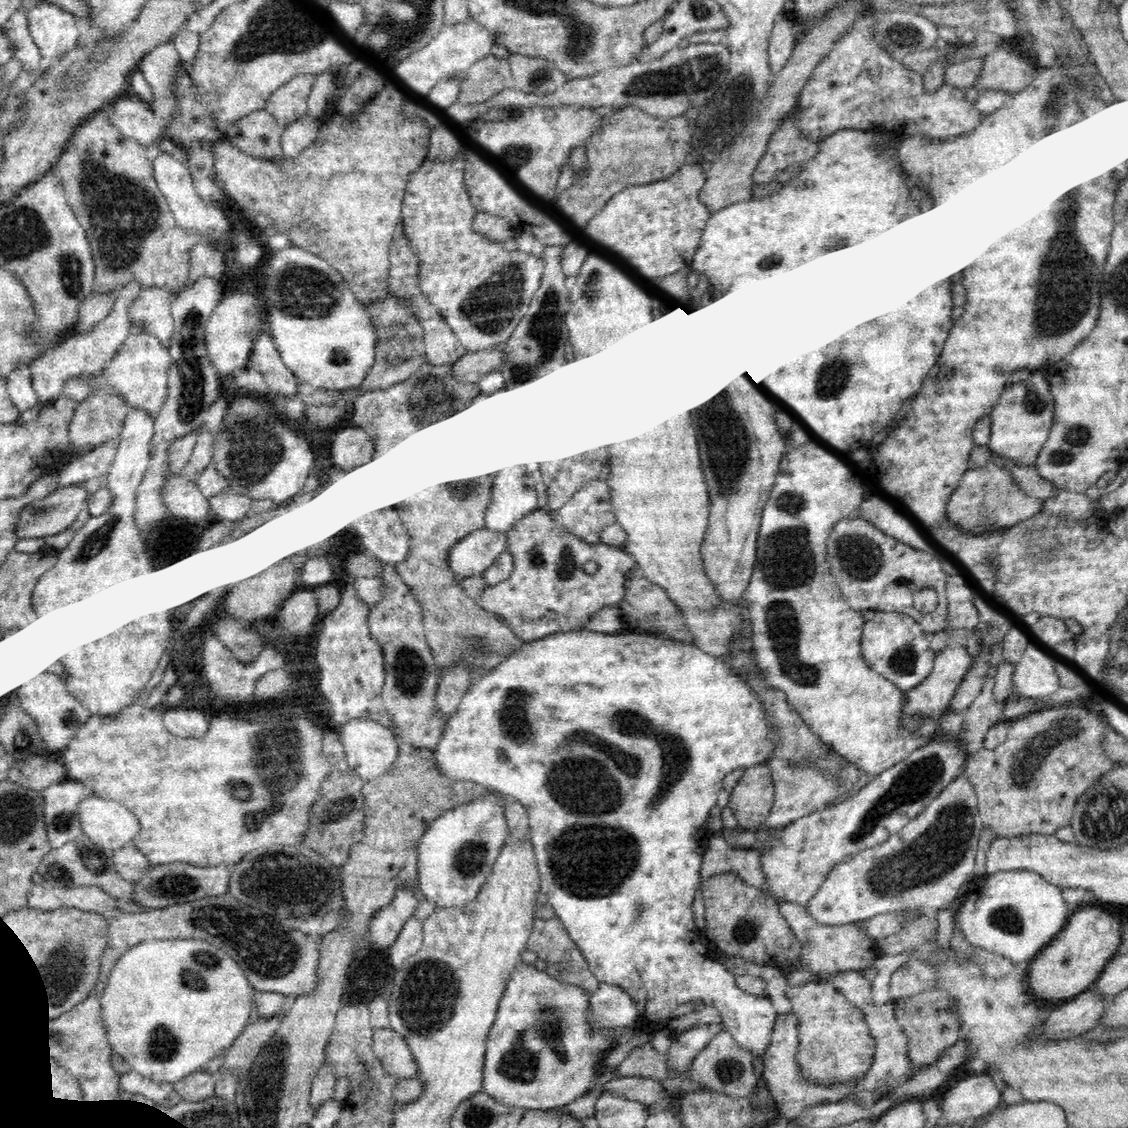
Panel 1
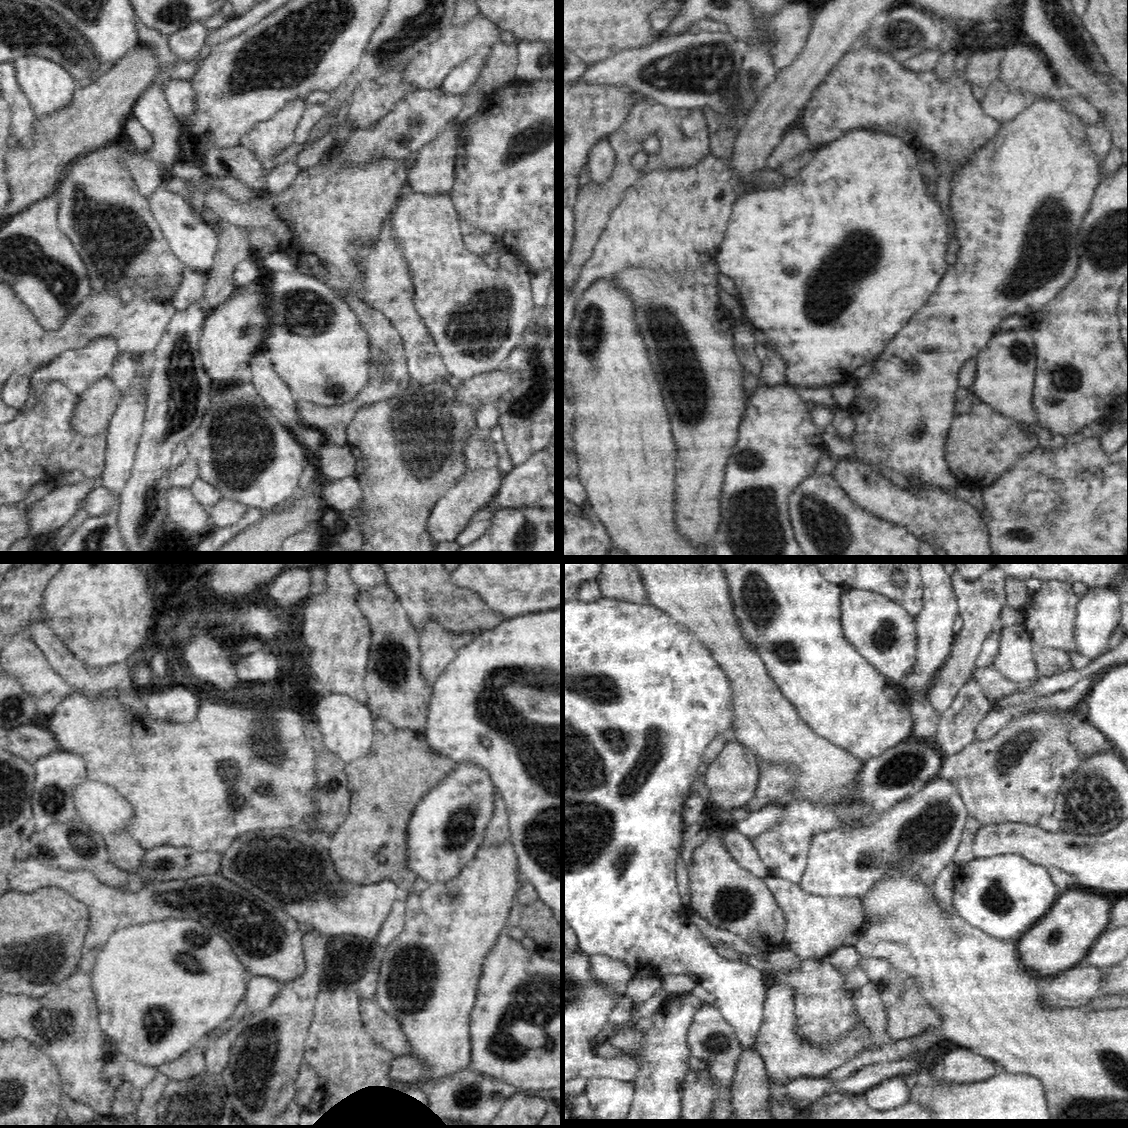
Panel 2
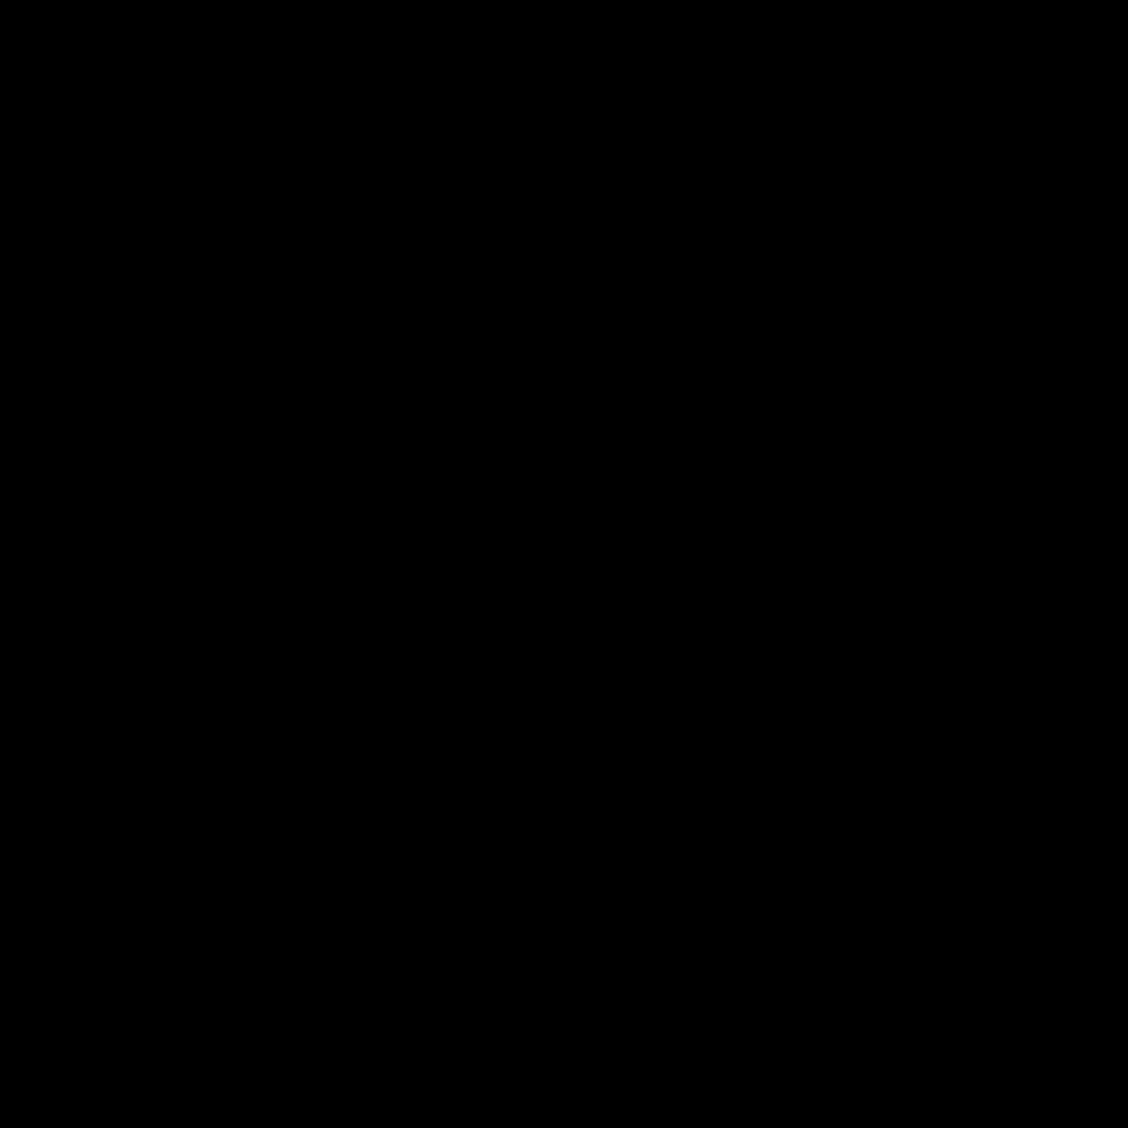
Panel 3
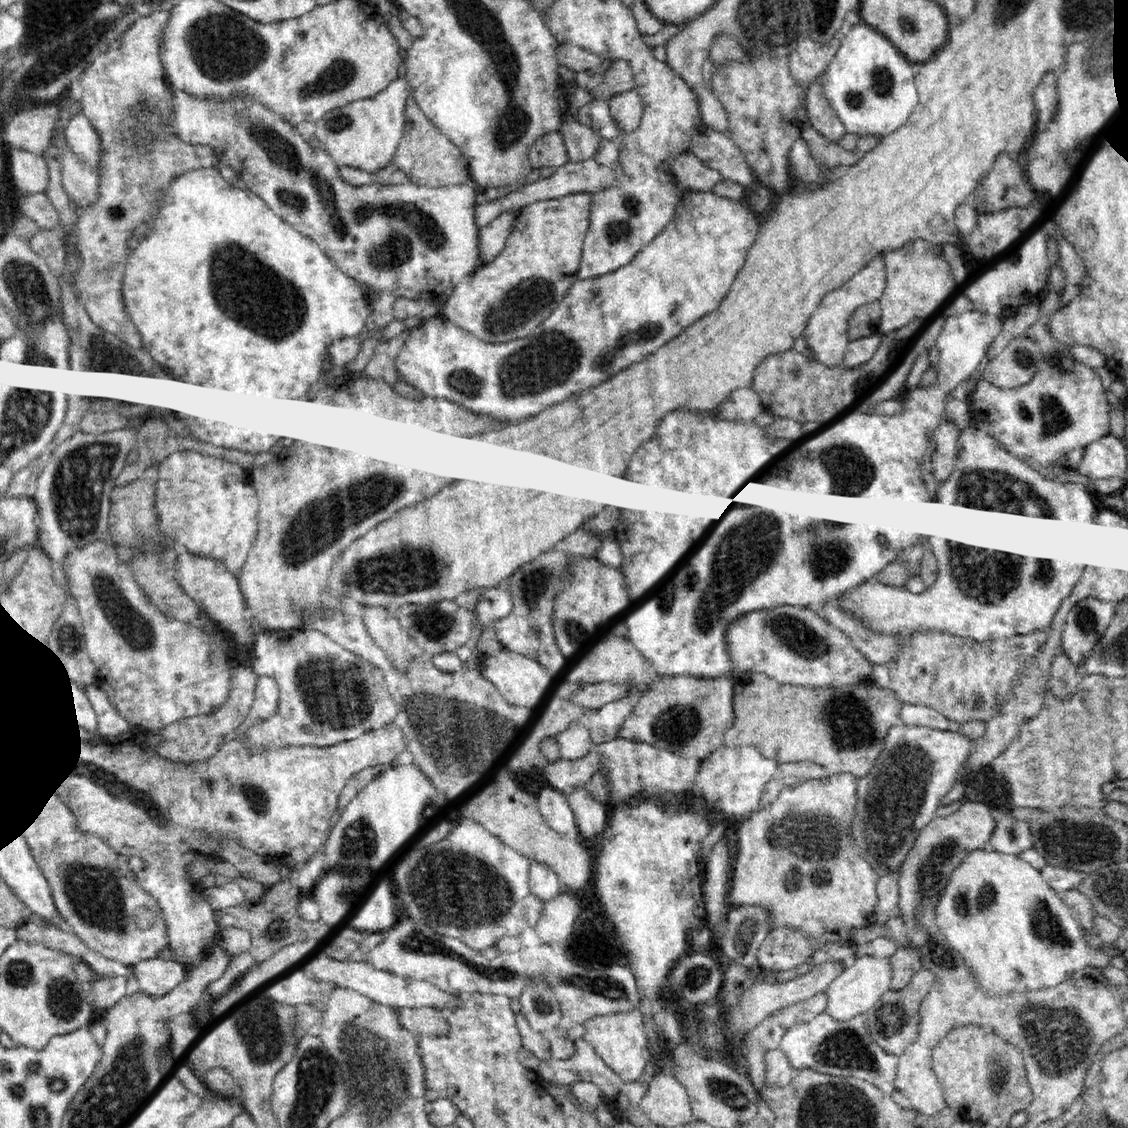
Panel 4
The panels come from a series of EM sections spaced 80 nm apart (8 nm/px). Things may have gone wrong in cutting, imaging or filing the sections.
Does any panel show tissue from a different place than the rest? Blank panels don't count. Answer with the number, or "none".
none

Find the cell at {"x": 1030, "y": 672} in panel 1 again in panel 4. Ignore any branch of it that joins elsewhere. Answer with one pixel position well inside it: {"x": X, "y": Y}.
{"x": 626, "y": 106}

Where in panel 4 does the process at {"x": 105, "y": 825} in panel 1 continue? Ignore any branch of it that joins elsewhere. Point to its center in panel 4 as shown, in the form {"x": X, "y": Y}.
{"x": 857, "y": 989}

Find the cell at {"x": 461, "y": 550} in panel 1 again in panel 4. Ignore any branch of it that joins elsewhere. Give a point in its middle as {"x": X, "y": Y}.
{"x": 522, "y": 680}

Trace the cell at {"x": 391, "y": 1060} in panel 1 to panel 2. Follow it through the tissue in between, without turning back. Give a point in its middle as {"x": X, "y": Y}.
{"x": 384, "y": 1029}

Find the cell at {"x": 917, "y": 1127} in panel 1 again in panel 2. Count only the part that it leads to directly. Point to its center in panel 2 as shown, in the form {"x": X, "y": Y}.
{"x": 894, "y": 1092}

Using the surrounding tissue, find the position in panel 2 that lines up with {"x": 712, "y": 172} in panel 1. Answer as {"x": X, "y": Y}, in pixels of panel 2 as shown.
{"x": 731, "y": 164}

